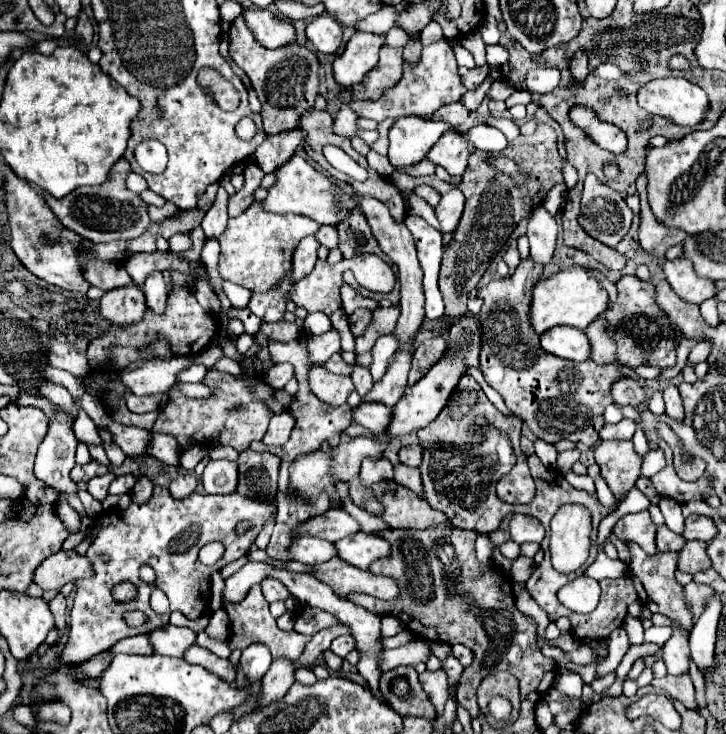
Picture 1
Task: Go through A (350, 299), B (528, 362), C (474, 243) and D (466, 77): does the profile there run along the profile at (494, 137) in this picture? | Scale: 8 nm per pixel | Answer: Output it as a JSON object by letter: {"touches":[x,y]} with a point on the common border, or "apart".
{"A":"apart","B":"apart","C":{"touches":[503,147]},"D":"apart"}

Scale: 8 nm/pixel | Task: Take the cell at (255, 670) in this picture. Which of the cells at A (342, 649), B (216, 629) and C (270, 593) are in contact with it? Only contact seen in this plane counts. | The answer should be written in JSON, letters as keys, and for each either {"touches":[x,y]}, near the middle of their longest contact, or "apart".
{"A":"apart","B":"apart","C":"apart"}

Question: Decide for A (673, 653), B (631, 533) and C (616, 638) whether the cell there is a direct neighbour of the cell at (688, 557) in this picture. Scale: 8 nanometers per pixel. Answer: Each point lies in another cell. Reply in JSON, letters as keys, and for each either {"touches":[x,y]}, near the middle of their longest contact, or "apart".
{"A":"apart","B":"apart","C":"apart"}

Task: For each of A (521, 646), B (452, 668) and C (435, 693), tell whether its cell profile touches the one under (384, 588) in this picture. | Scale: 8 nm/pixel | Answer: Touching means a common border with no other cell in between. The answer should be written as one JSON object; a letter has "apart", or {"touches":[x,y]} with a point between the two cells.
{"A":{"touches":[390,577]},"B":"apart","C":"apart"}

